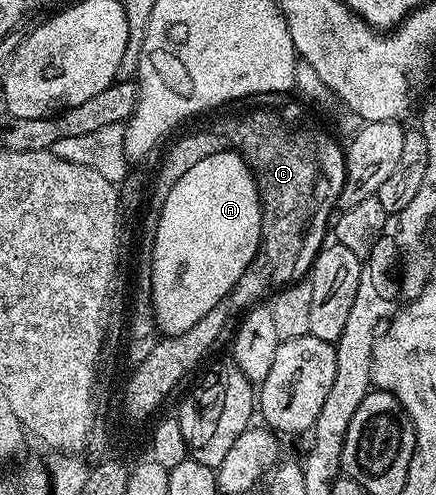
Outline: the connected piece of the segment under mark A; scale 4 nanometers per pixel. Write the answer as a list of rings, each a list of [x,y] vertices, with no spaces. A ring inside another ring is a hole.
[[[226,151],[215,155],[210,155],[207,159],[200,160],[184,172],[183,177],[172,187],[167,201],[163,203],[161,214],[159,215],[158,230],[155,233],[153,262],[151,263],[151,295],[153,296],[153,314],[157,320],[156,328],[162,334],[172,335],[186,332],[188,328],[195,326],[207,311],[211,311],[217,304],[224,302],[230,296],[234,287],[239,281],[239,277],[246,271],[248,265],[256,258],[258,247],[260,247],[260,221],[261,203],[260,191],[257,190],[256,179],[249,168],[249,164],[236,151]]]

